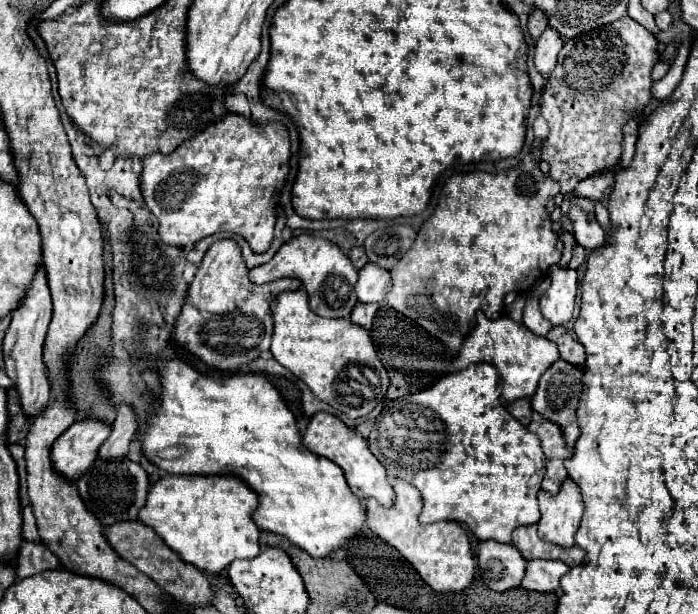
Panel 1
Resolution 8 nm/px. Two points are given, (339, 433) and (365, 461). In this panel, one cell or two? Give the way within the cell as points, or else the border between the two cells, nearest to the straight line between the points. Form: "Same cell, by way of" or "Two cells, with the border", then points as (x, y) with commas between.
Same cell, by way of (350, 448)

